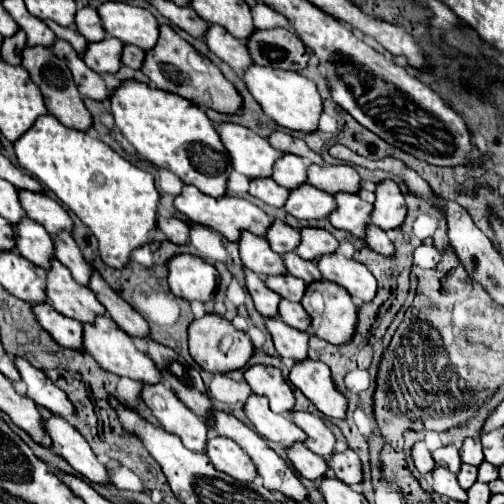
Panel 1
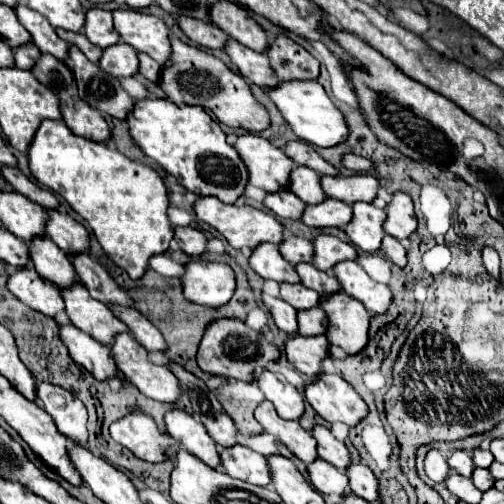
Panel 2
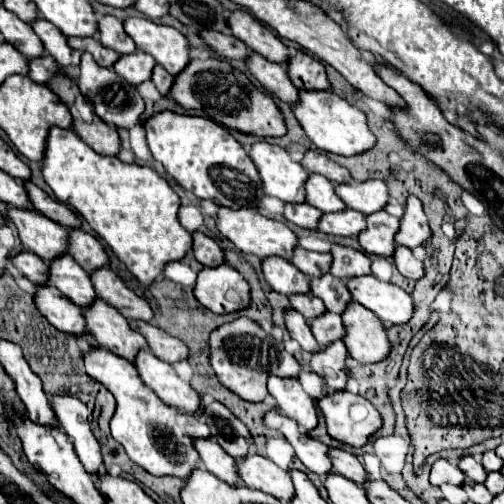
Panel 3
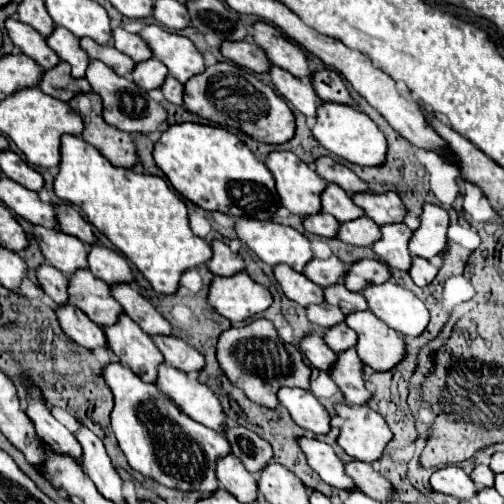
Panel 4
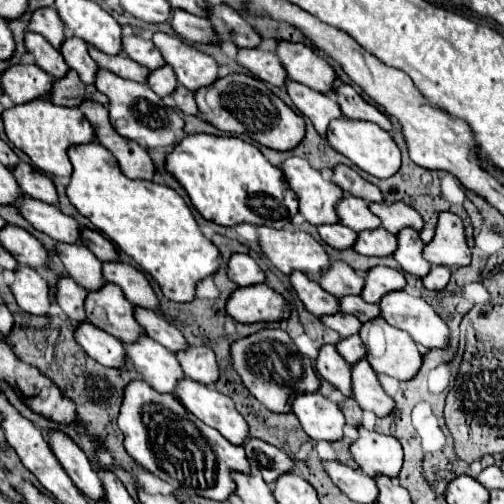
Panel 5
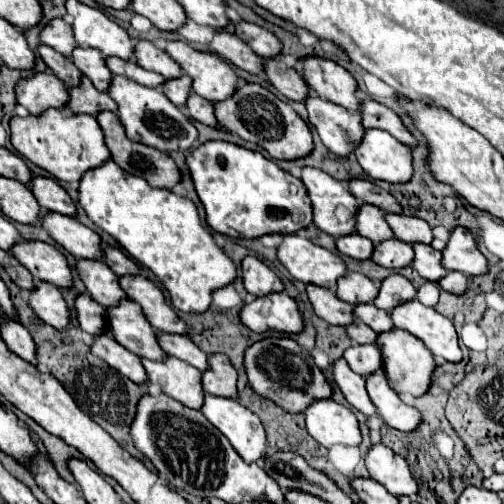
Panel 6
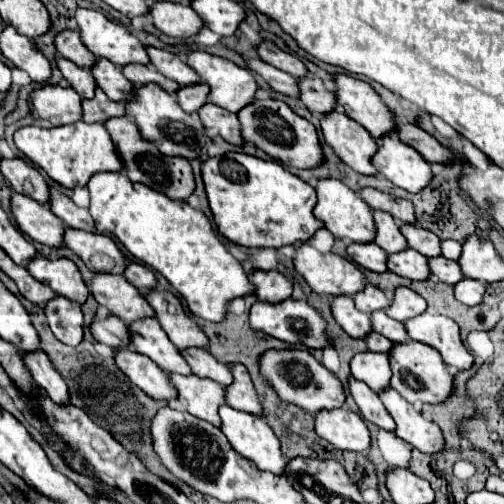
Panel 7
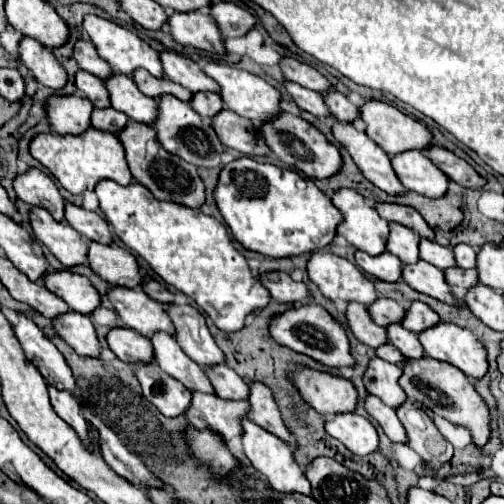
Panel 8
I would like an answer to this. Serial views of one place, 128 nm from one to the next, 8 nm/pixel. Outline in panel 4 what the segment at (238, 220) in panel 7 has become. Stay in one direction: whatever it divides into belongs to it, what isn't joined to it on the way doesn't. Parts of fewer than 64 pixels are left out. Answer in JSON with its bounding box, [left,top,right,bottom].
[154,122,280,220]

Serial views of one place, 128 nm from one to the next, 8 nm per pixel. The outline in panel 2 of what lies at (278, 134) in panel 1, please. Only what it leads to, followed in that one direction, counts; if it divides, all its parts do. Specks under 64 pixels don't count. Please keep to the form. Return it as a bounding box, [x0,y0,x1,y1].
[284,142,340,176]

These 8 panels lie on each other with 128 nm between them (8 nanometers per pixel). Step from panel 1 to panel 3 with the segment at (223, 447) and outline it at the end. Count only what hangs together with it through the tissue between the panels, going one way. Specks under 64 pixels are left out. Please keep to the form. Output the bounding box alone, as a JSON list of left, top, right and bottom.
[238,454,294,502]

